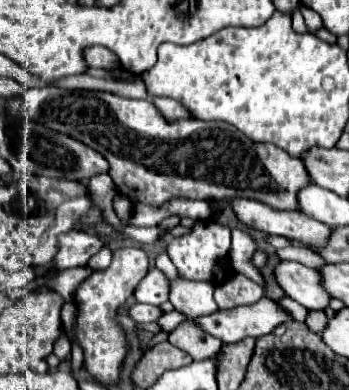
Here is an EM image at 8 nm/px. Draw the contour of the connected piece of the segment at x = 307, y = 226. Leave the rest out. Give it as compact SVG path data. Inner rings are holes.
M234 198L230 200L230 206L244 226L300 240L314 248L322 248L332 232L330 226L302 214L300 210L270 210L270 206L262 206L262 202L248 198Z

